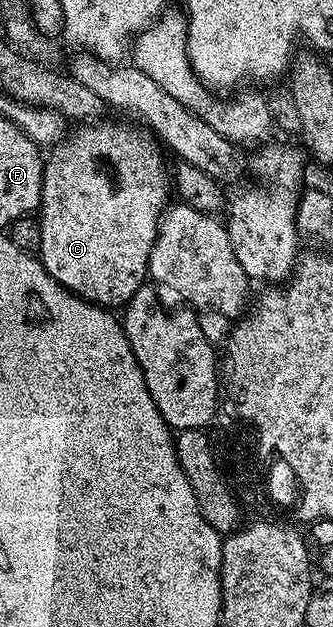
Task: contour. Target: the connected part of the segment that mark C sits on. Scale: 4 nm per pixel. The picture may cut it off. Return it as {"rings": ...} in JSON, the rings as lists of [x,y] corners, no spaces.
{"rings":[[[107,119],[99,120],[97,123],[82,123],[77,126],[78,129],[71,132],[61,143],[53,146],[49,150],[42,166],[42,203],[40,206],[40,220],[42,223],[42,252],[40,260],[42,265],[56,279],[58,285],[63,285],[68,292],[75,297],[81,297],[84,301],[89,301],[92,305],[103,307],[125,306],[127,301],[136,295],[140,286],[147,284],[148,270],[150,267],[150,256],[154,240],[158,234],[158,224],[162,222],[162,215],[168,208],[166,201],[166,185],[168,189],[168,169],[162,165],[157,151],[154,149],[156,138],[149,129],[137,127],[138,129],[122,129],[114,125]]]}

